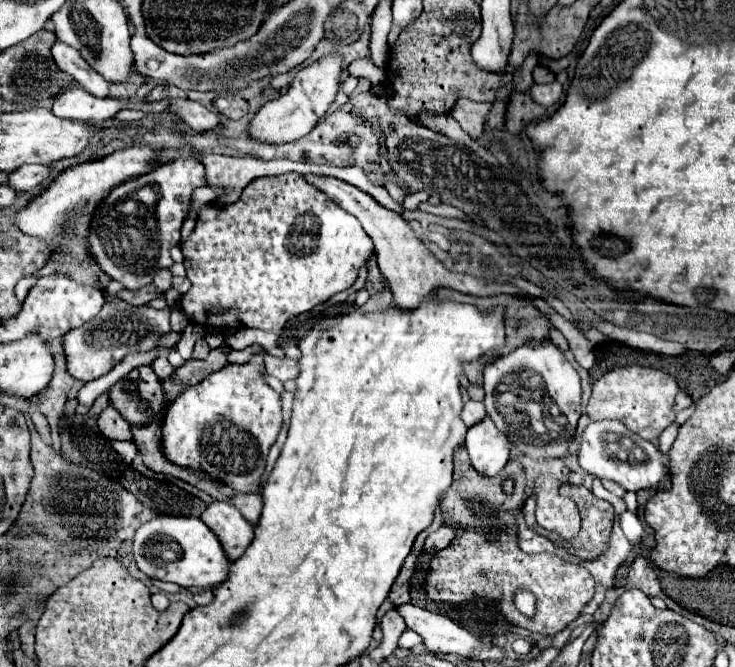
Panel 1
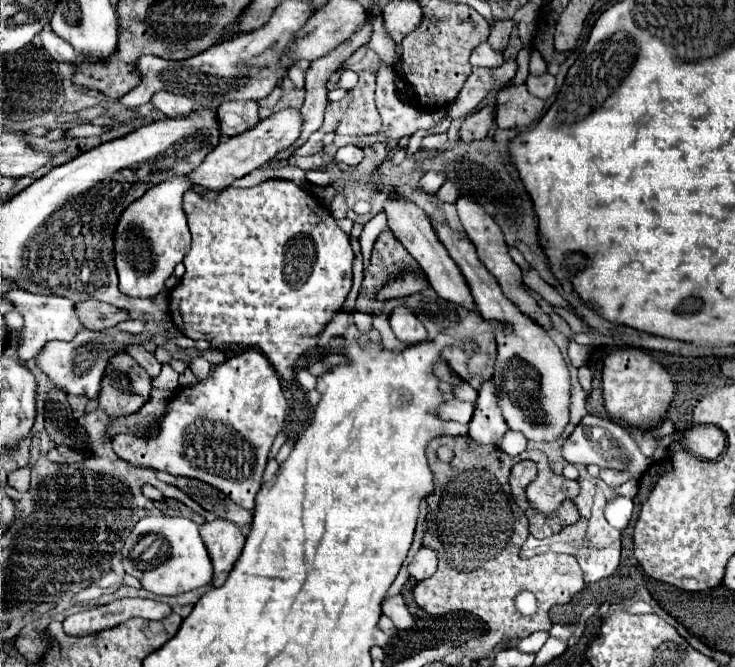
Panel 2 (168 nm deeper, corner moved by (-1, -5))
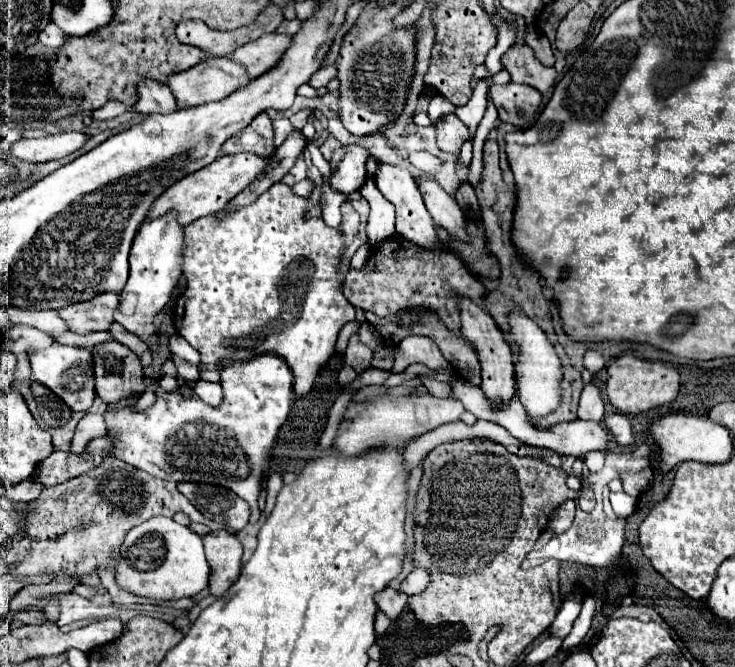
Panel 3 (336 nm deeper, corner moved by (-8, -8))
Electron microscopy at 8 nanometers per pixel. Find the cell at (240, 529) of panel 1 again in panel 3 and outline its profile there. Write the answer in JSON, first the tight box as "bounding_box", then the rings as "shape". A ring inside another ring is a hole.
{"bounding_box":[203,529,243,597],"shape":[[[221,529],[203,537],[205,555],[211,565],[209,591],[215,597],[221,597],[239,577],[243,545],[235,533]]]}

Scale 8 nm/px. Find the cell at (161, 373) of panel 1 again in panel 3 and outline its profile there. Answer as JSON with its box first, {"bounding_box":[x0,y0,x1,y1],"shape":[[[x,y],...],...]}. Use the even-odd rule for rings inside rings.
{"bounding_box":[111,323,147,355],"shape":[[[113,323],[111,333],[113,333],[113,337],[115,337],[119,343],[127,345],[127,347],[129,347],[133,353],[143,355],[143,353],[147,351],[147,343],[145,343],[145,341],[141,341],[141,339],[139,339],[135,333],[131,333],[131,331],[123,329],[119,323]]]}

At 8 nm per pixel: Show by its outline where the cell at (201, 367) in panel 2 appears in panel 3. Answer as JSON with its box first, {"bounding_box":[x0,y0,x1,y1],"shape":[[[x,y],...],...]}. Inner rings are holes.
{"bounding_box":[195,381,223,405],"shape":[[[197,381],[195,383],[195,393],[205,401],[205,403],[211,403],[211,405],[219,405],[221,399],[223,399],[223,391],[221,391],[221,385],[219,383],[209,383],[209,381]]]}

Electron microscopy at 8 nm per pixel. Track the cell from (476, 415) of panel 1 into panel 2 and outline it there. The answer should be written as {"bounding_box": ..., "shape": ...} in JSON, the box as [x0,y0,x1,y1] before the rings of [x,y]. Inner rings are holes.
{"bounding_box":[436,398,474,424],"shape":[[[456,398],[446,400],[444,404],[440,404],[440,410],[436,410],[436,416],[442,416],[444,420],[452,420],[452,422],[462,422],[462,424],[468,424],[472,414],[474,414],[474,404]]]}

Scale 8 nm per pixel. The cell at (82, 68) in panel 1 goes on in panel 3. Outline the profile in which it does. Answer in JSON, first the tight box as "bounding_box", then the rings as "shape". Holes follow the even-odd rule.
{"bounding_box":[39,23,67,49],"shape":[[[49,23],[41,33],[39,33],[39,43],[43,43],[49,49],[59,49],[67,41],[67,35],[55,27],[55,23]]]}

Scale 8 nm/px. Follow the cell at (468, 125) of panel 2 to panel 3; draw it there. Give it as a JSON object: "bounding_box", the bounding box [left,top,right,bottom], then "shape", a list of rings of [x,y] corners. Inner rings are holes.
{"bounding_box":[435,115,471,153],"shape":[[[445,115],[435,123],[437,129],[437,143],[441,151],[459,153],[461,145],[471,139],[471,131],[465,123],[457,119],[457,115]]]}

